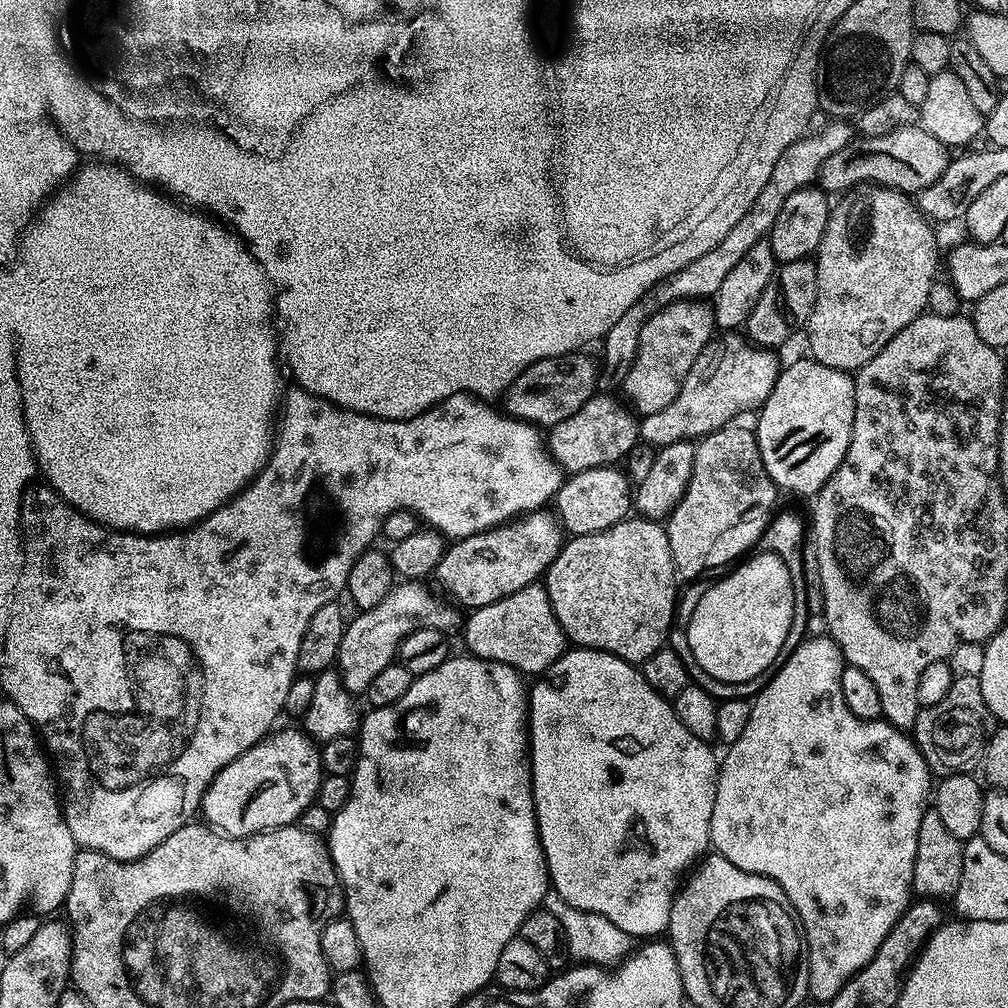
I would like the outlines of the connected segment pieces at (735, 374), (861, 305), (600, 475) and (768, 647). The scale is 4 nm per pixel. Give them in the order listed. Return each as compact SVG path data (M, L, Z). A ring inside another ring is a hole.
M740 334L717 335L704 347L702 354L698 354L698 358L681 384L681 390L683 392L728 392L728 414L735 414L739 417L747 408L759 409L764 399L770 394L770 390L774 390L774 382L780 377L782 371L782 363L780 364L776 354L775 351L750 344Z
M860 186L837 200L840 201L831 205L822 242L814 253L817 301L807 320L806 331L811 359L852 374L866 366L898 330L925 315L932 296L932 279L936 276L936 236L932 233L933 225L913 201L911 204L905 193L894 188Z
M616 466L573 472L556 492L554 516L565 533L572 536L594 534L625 519L630 512L630 481Z
M757 551L755 555L749 555L748 561L745 559L737 563L733 567L737 568L729 576L722 577L717 584L709 583L705 587L686 629L688 648L697 666L710 679L721 680L724 684L748 684L758 679L772 663L775 665L782 656L782 642L793 635L792 619L798 616L798 609L794 606L794 586L790 582L790 570L786 570L786 562L782 562L778 554Z

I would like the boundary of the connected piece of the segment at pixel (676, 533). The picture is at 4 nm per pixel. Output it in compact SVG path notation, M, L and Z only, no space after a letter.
M733 422L709 432L696 444L694 470L684 496L666 517L670 554L677 577L684 582L703 577L702 558L714 538L748 506L758 502L778 502L778 489L770 474L766 474L755 431L751 427L743 428L740 422Z

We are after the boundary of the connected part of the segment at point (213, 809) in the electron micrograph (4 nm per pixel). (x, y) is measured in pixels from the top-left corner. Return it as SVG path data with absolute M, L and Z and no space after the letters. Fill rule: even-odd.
M288 728L285 732L273 731L246 750L241 756L221 769L209 783L200 800L199 811L213 829L225 836L254 836L258 832L270 832L273 828L287 828L295 825L301 814L314 804L320 788L322 769L317 745L303 731Z

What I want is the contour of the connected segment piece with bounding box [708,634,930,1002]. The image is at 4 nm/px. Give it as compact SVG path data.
M827 634L812 636L809 640L797 643L786 659L779 665L780 673L761 690L752 700L750 722L746 722L746 731L738 742L727 745L728 752L718 764L716 774L716 797L714 798L714 814L710 814L711 847L722 858L734 862L738 870L746 870L750 874L769 876L790 898L794 910L804 928L804 938L808 942L808 991L811 999L830 1002L846 986L846 982L874 954L878 954L878 946L890 934L894 922L908 909L913 899L912 875L914 874L914 854L918 850L918 826L922 826L922 814L930 800L930 769L924 756L917 748L915 739L907 731L889 724L887 720L859 720L850 714L846 700L842 698L842 670L846 667L844 655L840 647Z

